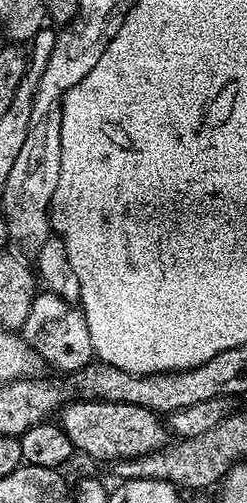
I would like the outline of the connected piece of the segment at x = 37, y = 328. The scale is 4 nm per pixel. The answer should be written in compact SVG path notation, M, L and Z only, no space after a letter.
M40 291L29 306L29 318L21 329L24 342L48 365L59 372L78 374L92 363L95 351L89 338L89 326L79 304L70 304L53 292Z

